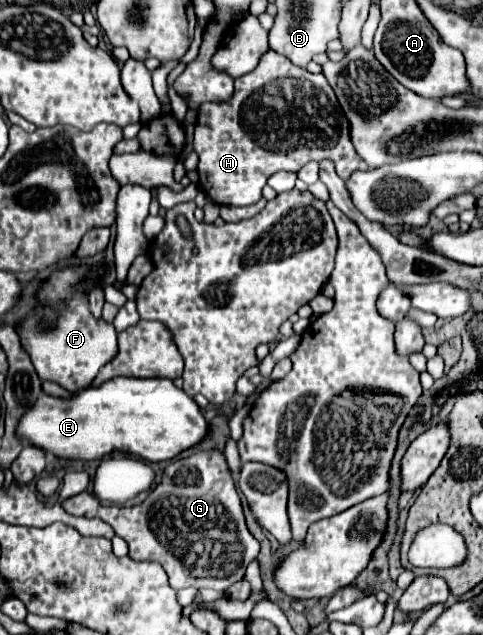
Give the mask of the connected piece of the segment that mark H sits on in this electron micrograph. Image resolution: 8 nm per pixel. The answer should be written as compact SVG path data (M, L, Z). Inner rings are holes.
M268 50L252 72L236 78L234 94L230 100L222 104L202 104L196 124L196 154L200 158L200 190L204 190L204 194L220 206L256 204L262 198L262 188L274 172L298 172L312 160L332 160L336 174L342 180L350 178L350 174L356 170L366 170L366 162L356 154L350 142L350 124L326 78L322 74L310 74L308 70L294 66L290 60L286 60L282 54L276 54L274 50Z

